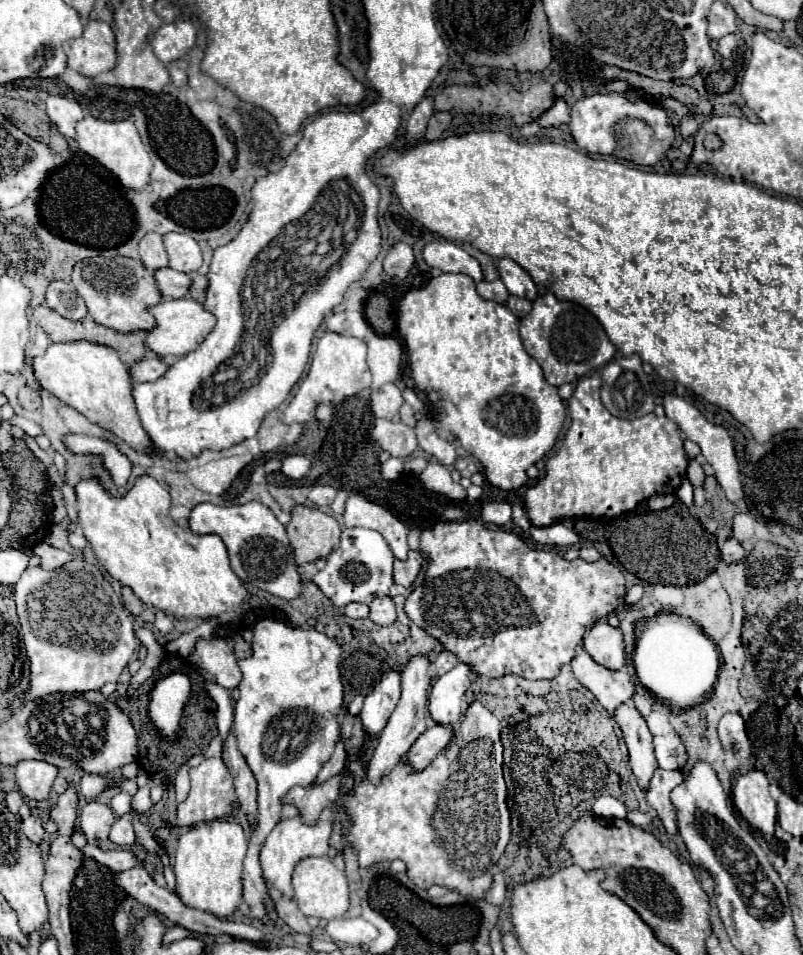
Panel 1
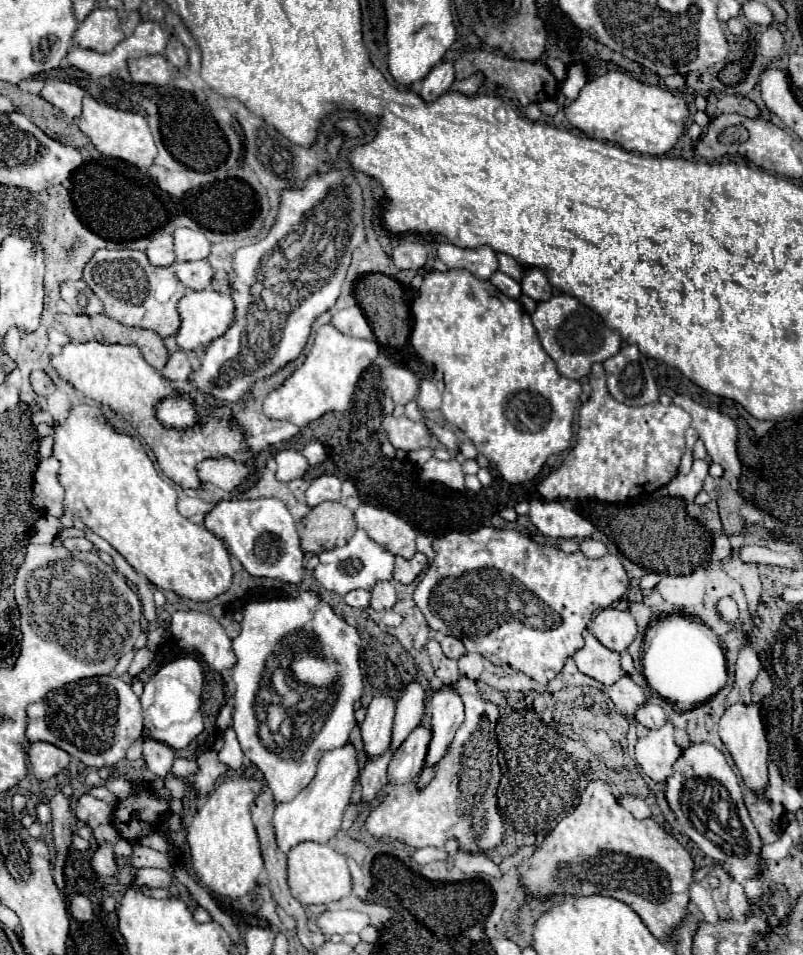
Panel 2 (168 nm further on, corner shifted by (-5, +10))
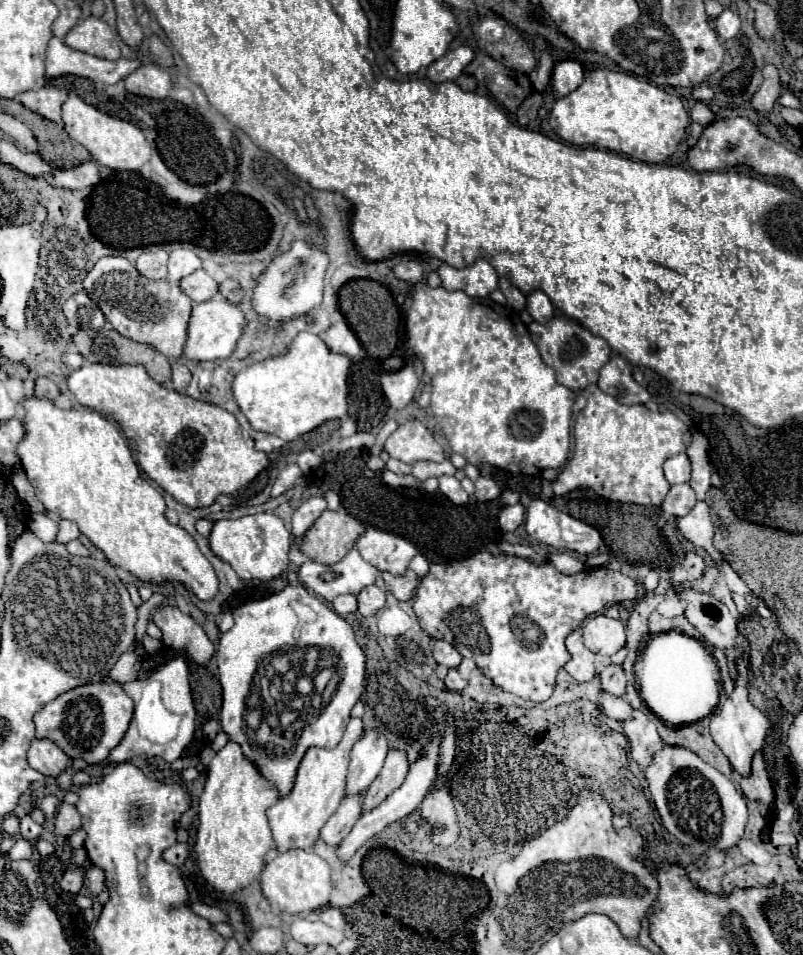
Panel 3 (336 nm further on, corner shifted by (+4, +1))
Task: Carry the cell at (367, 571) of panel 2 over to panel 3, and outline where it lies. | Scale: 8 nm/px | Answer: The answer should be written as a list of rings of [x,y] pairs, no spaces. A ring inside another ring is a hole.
[[[352,548],[334,566],[322,566],[312,560],[304,562],[298,570],[298,580],[324,600],[332,602],[336,596],[342,594],[358,596],[362,588],[376,582],[378,574],[380,570],[362,560],[358,550]]]

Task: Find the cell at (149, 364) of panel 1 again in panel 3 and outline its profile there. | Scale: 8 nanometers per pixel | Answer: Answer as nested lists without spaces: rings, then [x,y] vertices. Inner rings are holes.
[[[178,364],[178,366],[172,368],[172,388],[174,388],[174,390],[182,392],[182,390],[188,386],[190,378],[192,378],[192,374],[190,374],[190,370],[188,370],[186,366]]]

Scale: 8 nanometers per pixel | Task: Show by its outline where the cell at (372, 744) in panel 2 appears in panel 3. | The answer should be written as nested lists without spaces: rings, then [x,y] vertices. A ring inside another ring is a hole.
[[[380,728],[364,730],[360,740],[354,744],[350,754],[350,768],[348,768],[348,786],[346,792],[362,794],[378,776],[384,758],[388,752],[388,740]]]

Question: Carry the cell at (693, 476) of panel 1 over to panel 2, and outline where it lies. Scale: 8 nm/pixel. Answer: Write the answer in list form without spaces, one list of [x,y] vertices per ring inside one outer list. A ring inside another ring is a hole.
[[[693,461],[693,467],[687,475],[677,475],[669,485],[665,485],[663,489],[659,489],[659,495],[671,495],[671,497],[679,497],[687,503],[695,501],[695,495],[701,491],[703,487],[703,479],[709,475],[709,465],[707,461]]]

